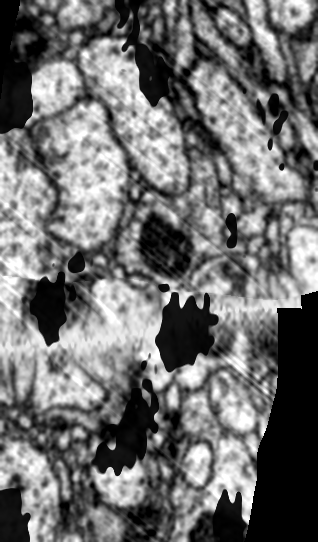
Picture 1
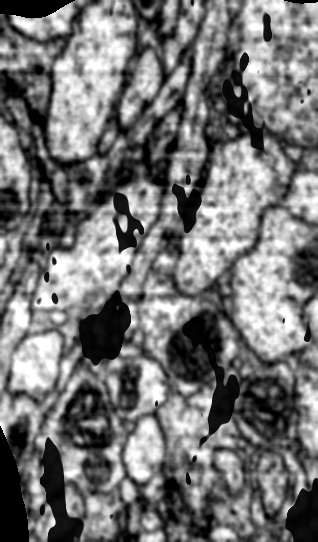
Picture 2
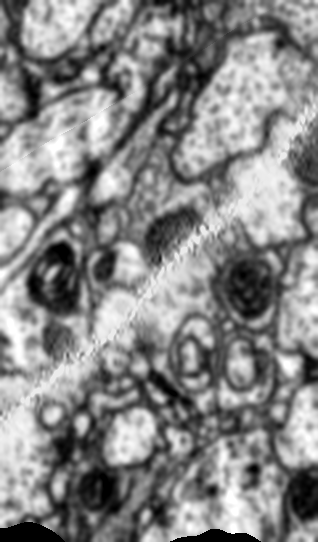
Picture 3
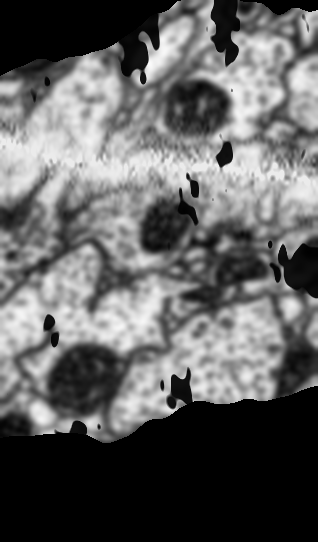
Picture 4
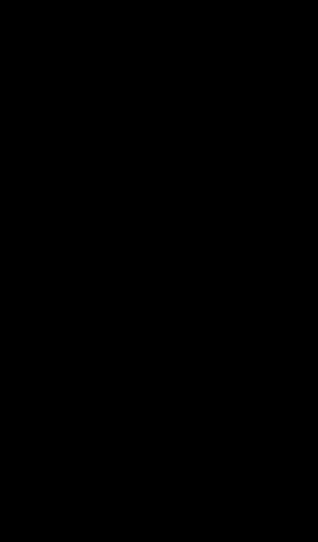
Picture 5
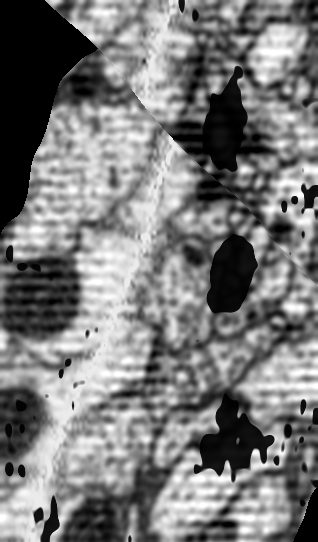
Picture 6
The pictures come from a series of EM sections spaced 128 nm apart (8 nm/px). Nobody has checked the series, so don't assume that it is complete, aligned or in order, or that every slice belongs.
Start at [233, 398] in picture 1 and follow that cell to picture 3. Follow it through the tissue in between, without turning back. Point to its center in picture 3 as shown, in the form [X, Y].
[7, 390]

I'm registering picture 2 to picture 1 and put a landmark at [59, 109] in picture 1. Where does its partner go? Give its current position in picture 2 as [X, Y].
[305, 221]

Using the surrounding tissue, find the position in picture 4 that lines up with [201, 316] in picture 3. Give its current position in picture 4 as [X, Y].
[263, 221]

